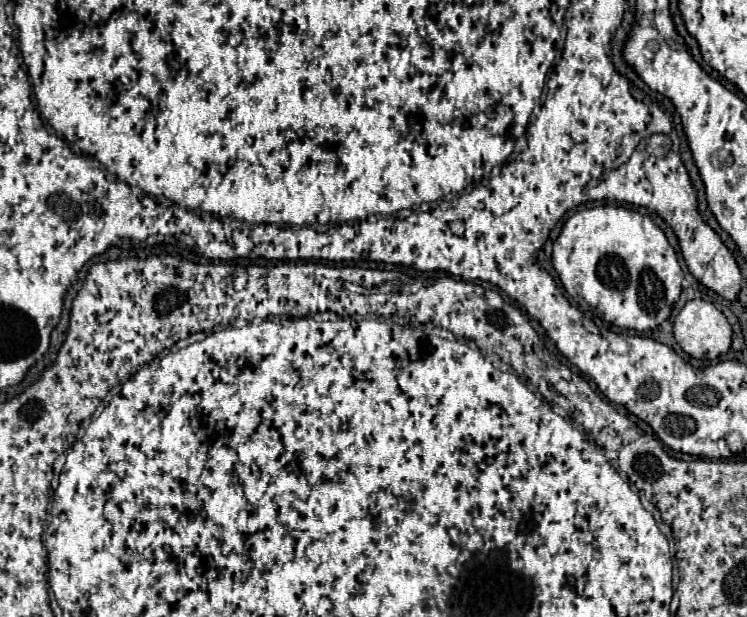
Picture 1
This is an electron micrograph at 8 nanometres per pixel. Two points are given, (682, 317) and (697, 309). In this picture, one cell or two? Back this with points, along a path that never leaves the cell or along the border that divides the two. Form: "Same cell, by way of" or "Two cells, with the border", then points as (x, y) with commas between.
Same cell, by way of (689, 309)

